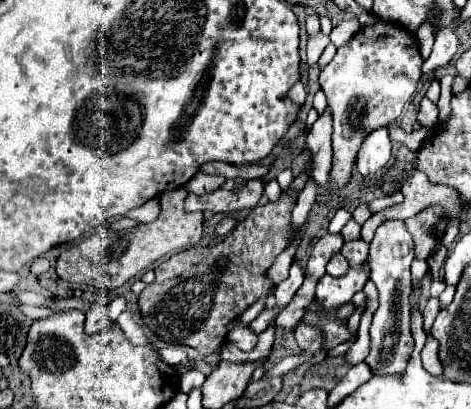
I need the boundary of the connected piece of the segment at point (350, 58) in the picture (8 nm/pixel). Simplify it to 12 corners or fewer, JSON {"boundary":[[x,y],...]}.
{"boundary":[[361,27],[319,73],[333,113],[329,189],[421,79],[415,35]]}

